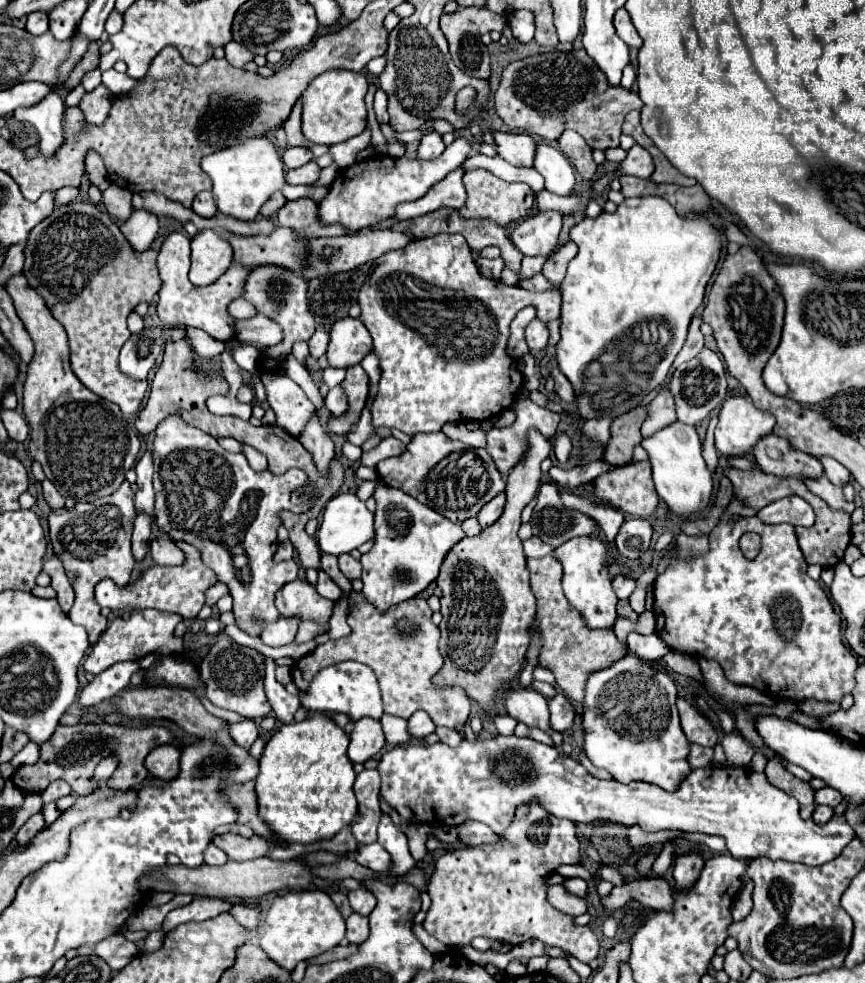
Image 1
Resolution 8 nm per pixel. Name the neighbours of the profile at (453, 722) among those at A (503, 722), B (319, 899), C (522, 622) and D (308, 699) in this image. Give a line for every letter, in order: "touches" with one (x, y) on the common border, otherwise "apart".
A: apart
B: apart
C: touches (440, 669)
D: touches (358, 662)

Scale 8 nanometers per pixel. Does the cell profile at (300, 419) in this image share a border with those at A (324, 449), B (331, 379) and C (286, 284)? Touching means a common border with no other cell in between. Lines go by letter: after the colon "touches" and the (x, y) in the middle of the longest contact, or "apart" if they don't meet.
A: touches (306, 425)
B: apart
C: touches (271, 373)

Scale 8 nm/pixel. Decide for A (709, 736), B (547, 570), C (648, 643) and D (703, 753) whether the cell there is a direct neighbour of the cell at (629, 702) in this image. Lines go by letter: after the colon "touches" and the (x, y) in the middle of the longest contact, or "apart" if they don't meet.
A: touches (680, 723)
B: touches (599, 670)
C: touches (641, 658)
D: touches (687, 757)

